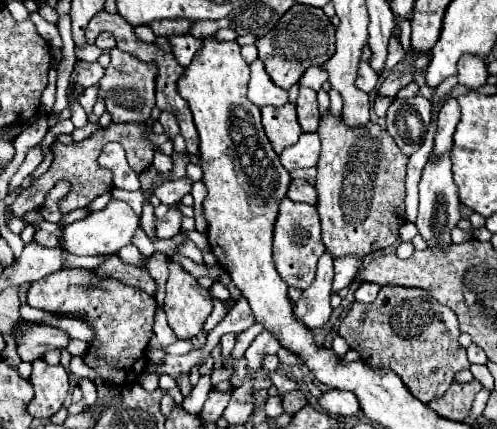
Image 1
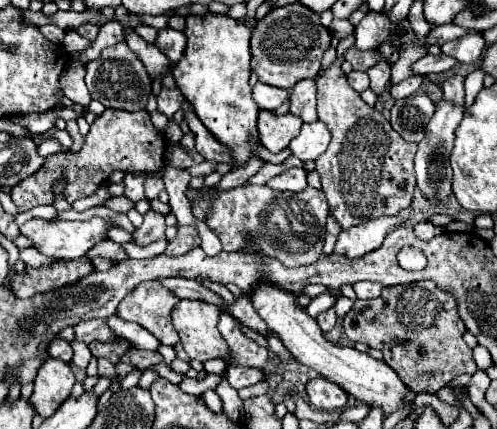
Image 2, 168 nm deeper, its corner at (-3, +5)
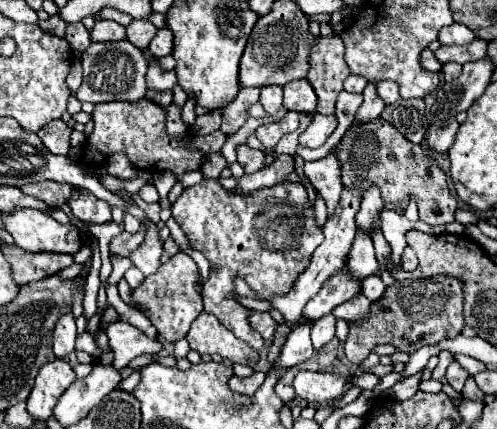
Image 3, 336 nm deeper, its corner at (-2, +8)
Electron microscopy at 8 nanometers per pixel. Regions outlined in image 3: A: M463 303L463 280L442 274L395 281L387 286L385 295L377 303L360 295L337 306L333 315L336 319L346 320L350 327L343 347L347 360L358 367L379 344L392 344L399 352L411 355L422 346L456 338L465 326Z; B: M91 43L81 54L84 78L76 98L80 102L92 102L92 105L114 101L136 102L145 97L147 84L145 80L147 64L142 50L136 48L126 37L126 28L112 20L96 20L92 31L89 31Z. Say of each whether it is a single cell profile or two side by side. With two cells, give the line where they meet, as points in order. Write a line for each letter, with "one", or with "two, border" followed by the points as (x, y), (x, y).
A: two, border (373, 303), (370, 306), (370, 313), (361, 322), (349, 325)
B: two, border (124, 39), (107, 41), (91, 42)

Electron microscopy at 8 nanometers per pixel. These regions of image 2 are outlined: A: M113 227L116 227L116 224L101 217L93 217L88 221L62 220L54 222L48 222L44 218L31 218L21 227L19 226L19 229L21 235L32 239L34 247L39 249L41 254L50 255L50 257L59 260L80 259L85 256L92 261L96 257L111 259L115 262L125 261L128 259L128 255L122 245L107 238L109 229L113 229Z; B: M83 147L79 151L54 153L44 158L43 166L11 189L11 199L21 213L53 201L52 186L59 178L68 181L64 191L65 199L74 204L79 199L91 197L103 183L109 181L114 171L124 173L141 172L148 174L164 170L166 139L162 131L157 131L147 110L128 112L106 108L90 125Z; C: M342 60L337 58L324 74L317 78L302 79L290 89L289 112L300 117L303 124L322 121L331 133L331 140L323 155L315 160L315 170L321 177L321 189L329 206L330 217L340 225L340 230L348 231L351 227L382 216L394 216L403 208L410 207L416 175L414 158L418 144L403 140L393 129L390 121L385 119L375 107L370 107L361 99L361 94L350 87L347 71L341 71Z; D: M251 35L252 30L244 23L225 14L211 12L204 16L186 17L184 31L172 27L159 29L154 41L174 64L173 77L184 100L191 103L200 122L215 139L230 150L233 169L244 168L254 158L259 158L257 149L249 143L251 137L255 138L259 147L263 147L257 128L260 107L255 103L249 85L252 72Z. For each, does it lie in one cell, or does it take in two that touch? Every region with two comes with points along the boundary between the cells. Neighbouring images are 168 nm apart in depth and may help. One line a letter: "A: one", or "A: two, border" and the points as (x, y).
A: two, border (106, 238), (97, 242), (83, 255)
B: one
C: two, border (316, 78), (315, 107), (318, 120)
D: two, border (184, 31), (187, 39), (184, 52), (179, 60), (173, 63)

